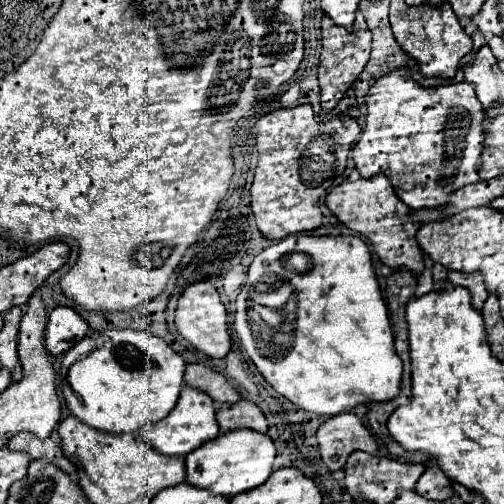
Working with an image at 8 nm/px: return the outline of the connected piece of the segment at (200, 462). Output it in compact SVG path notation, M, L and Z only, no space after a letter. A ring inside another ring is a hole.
M253 430L223 432L219 434L219 438L215 438L215 442L205 442L203 446L199 446L199 450L187 454L185 480L195 488L211 490L215 494L231 498L241 492L253 490L255 486L261 486L273 472L273 460L275 446L267 434L259 434Z

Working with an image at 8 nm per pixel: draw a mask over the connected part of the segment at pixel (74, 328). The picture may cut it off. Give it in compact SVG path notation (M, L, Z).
M57 306L45 326L45 350L49 356L59 356L67 352L75 342L85 338L87 334L87 322L71 308Z

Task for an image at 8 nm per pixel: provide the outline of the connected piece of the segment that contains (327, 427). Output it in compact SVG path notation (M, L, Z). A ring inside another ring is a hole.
M343 412L325 420L317 430L319 454L329 470L341 470L353 450L377 452L377 442L355 414Z

